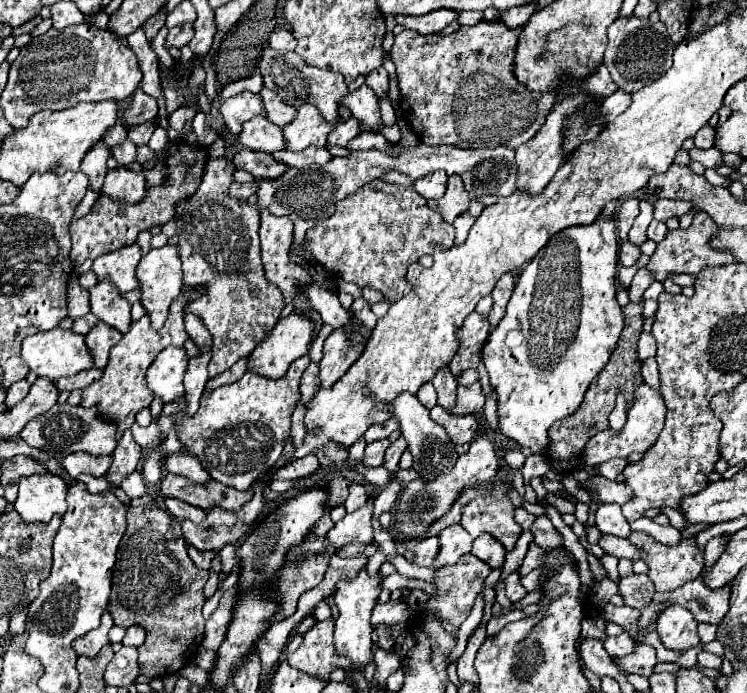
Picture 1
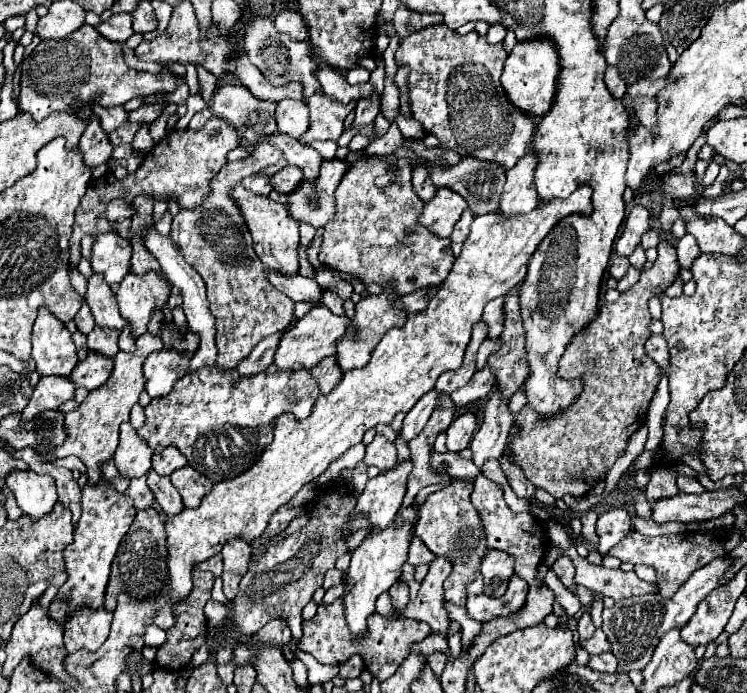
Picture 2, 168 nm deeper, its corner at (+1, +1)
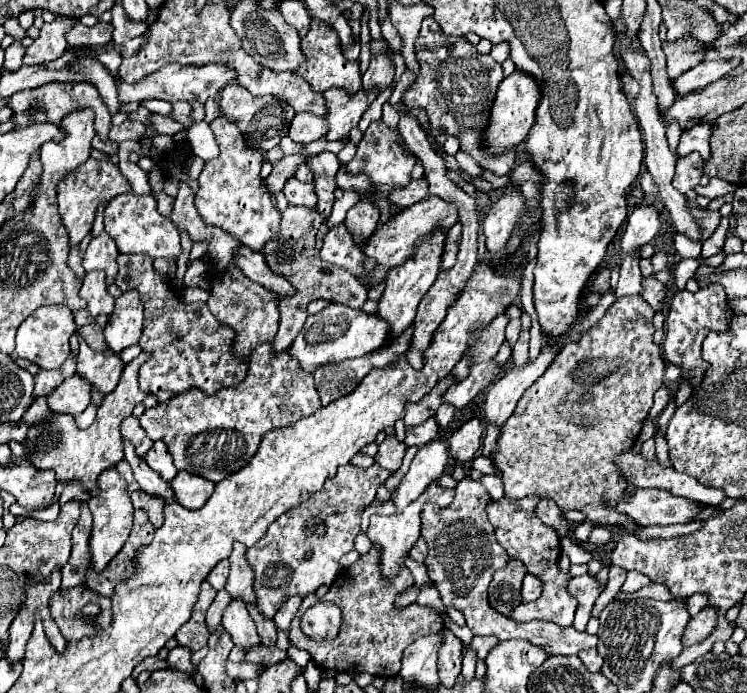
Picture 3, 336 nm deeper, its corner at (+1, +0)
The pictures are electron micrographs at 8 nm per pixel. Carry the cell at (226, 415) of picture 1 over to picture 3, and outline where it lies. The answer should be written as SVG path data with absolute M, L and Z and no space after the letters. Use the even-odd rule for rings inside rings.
M262 343L254 349L248 375L240 385L226 387L212 397L190 389L168 403L146 409L140 425L150 439L160 439L168 445L178 471L196 473L218 483L252 459L266 431L282 429L302 417L310 417L320 407L310 373L298 369L298 363L287 351L274 351L272 343Z

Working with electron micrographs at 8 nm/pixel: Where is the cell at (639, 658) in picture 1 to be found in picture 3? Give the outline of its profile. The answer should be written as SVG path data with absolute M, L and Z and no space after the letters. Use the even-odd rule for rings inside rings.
M584 649L582 653L578 653L578 657L584 661L584 665L586 665L588 671L600 671L602 657L598 655L596 649Z

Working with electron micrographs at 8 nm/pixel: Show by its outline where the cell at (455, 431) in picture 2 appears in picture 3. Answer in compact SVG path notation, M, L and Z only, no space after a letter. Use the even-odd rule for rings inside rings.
M470 419L466 421L454 435L452 439L448 441L450 445L450 457L462 461L462 463L468 463L472 461L478 451L480 451L480 439L482 439L482 427L480 427L480 421L478 419Z

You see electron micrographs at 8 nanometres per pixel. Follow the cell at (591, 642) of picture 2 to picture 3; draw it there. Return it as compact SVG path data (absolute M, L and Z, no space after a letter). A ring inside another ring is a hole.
M464 479L458 483L454 503L450 507L440 509L438 505L432 503L424 505L422 537L426 539L428 549L434 551L426 557L424 563L428 567L430 581L436 585L436 589L442 595L444 605L462 611L466 617L466 625L472 629L474 635L494 635L500 641L524 639L536 647L544 647L548 655L576 655L582 649L596 647L598 637L586 631L576 631L574 627L560 627L556 623L546 623L546 621L516 623L490 607L488 603L490 577L498 569L504 569L510 561L508 553L496 541L494 527L490 525L486 515L486 505L490 499L492 497L486 493L480 481Z

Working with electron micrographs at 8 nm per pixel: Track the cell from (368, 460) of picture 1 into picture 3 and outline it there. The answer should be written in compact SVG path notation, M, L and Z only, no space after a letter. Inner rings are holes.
M386 437L374 459L384 469L398 471L402 465L402 459L404 459L404 451L406 451L406 445L402 441L398 441L396 437Z

